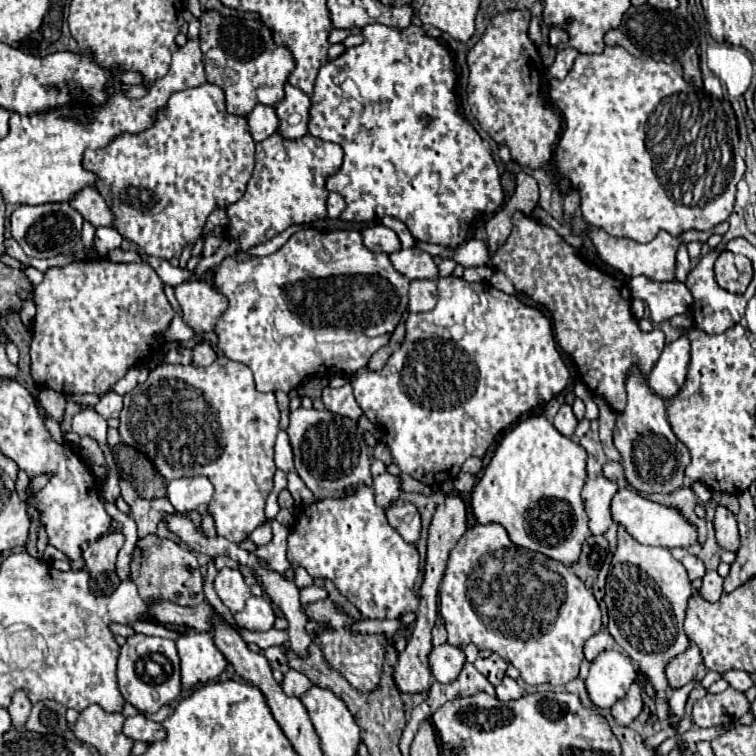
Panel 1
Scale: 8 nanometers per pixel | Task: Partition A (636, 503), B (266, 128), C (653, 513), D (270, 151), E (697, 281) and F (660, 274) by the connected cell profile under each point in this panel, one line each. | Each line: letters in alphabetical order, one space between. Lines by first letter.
A C
B
D
E
F

